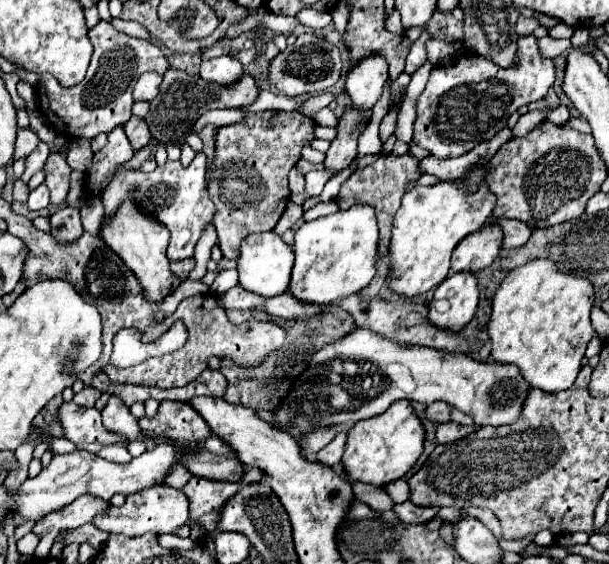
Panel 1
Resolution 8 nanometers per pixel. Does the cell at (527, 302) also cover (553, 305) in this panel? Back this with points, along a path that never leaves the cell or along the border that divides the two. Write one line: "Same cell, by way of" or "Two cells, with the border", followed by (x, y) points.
Same cell, by way of (540, 312)

